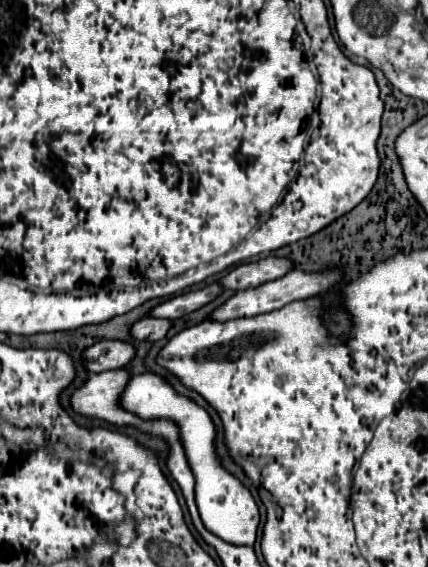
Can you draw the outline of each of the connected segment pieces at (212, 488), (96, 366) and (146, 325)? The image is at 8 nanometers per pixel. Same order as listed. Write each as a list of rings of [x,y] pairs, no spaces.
[[[144,372],[130,380],[122,394],[122,406],[130,412],[136,412],[140,418],[172,418],[176,424],[180,424],[186,456],[196,476],[196,504],[204,526],[230,544],[252,546],[260,522],[258,506],[252,492],[222,466],[214,444],[216,428],[210,414],[192,398],[178,394],[164,376],[154,372]]]
[[[102,340],[84,352],[86,368],[90,372],[124,368],[126,364],[130,364],[134,356],[136,356],[136,348],[130,342],[120,342],[120,340]]]
[[[148,316],[148,318],[142,318],[140,322],[136,322],[136,324],[132,326],[132,336],[134,336],[136,340],[156,342],[156,340],[164,338],[170,328],[172,328],[172,320]]]

